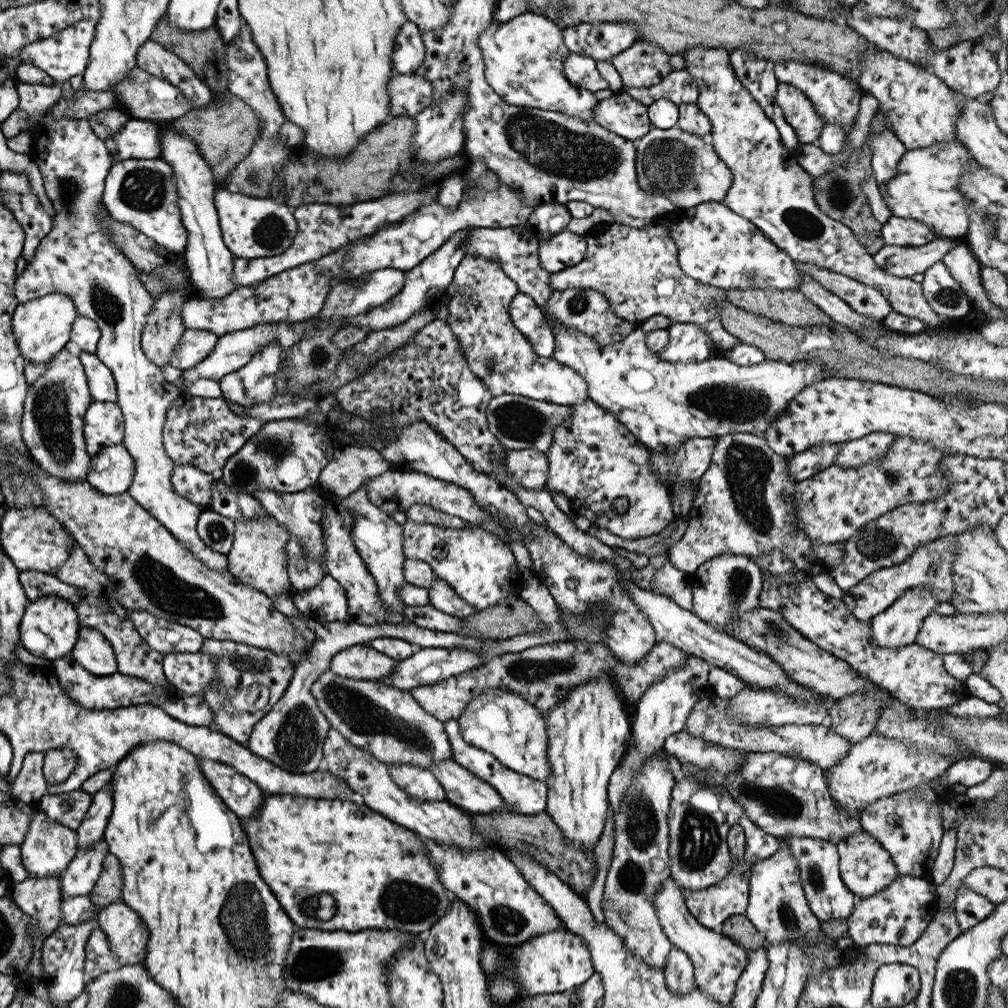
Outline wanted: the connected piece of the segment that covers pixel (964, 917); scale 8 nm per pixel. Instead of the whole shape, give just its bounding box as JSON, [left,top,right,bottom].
[954,884,995,932]

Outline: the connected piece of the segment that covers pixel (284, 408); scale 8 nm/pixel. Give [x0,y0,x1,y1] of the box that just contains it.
[163,391,320,475]

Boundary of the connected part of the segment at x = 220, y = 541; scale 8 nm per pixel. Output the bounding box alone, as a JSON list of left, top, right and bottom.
[196,508,235,555]

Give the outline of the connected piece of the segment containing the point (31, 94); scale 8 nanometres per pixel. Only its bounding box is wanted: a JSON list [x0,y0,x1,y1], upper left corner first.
[14,76,62,125]

